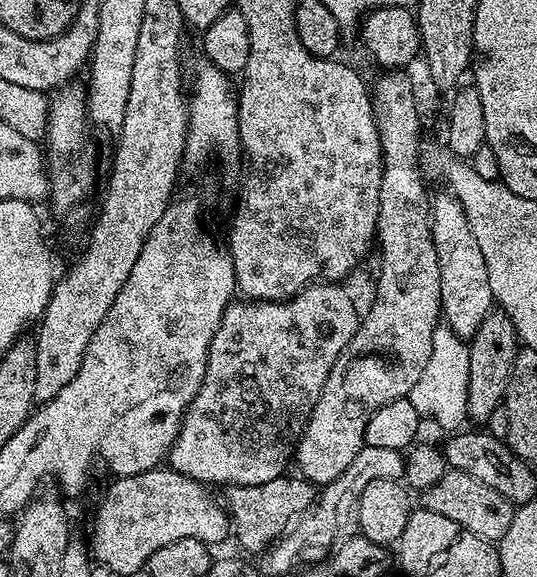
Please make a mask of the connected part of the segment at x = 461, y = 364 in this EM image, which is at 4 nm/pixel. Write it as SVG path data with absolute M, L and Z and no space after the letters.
M439 326L433 334L432 353L421 378L413 386L409 399L417 406L420 417L436 420L447 430L459 430L464 427L467 414L467 387L469 386L469 354L464 337L456 336L452 328Z

